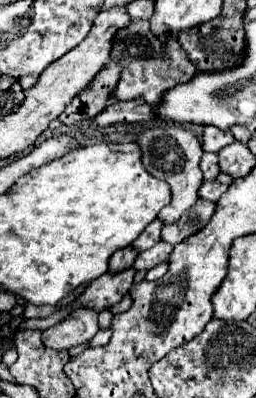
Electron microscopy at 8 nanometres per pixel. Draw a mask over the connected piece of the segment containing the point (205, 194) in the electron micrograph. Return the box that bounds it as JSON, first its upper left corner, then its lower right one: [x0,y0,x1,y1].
[198,181,228,203]

